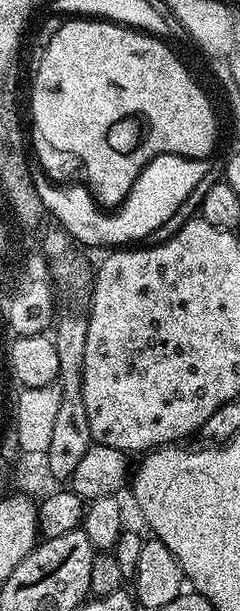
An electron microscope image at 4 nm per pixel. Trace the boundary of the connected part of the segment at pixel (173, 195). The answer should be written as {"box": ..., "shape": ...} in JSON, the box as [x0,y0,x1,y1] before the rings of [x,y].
{"box":[30,156,208,246],"shape":[[[189,156],[153,158],[145,166],[145,170],[141,170],[137,182],[133,182],[123,203],[114,210],[104,210],[96,204],[95,197],[82,183],[57,184],[38,166],[32,167],[30,171],[32,187],[40,195],[40,205],[48,213],[51,211],[61,223],[80,224],[99,244],[131,246],[136,242],[146,241],[153,234],[153,230],[157,230],[157,226],[161,226],[172,214],[177,214],[177,206],[181,206],[181,202],[189,198],[193,186],[201,182],[201,177],[207,173],[208,167],[206,159],[192,160]]]}

